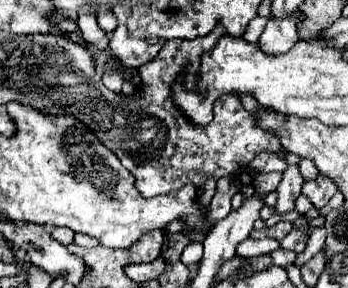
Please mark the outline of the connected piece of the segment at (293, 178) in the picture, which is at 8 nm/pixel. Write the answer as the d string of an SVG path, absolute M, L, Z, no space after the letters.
M288 165L288 169L284 171L284 177L282 177L282 183L276 189L278 201L276 201L274 211L278 215L286 215L286 213L294 211L294 203L296 203L296 199L302 193L302 183L304 183L304 179L302 179L298 167L296 165Z

